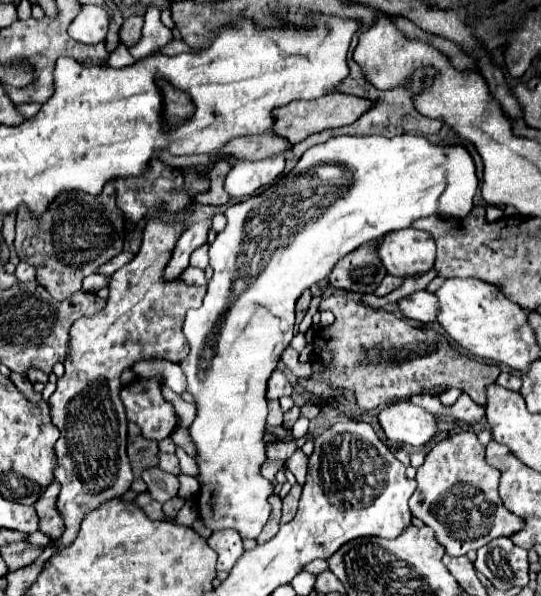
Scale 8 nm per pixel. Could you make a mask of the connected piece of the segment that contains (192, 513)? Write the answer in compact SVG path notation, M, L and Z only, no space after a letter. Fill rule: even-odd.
M187 499L187 503L183 505L183 509L177 513L177 519L175 519L175 521L177 521L179 525L183 523L183 525L189 527L197 517L199 517L199 513L197 513L197 509L195 509L195 499Z

